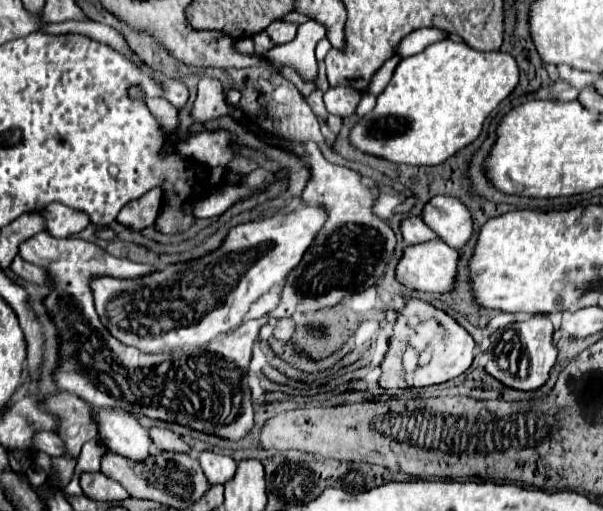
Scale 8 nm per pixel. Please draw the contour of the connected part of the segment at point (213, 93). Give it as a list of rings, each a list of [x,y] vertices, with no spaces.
[[[203,77],[199,83],[199,95],[195,99],[193,105],[193,117],[197,123],[205,123],[209,119],[217,119],[221,115],[233,115],[233,117],[241,117],[243,111],[229,105],[223,85],[219,79],[213,77]]]

